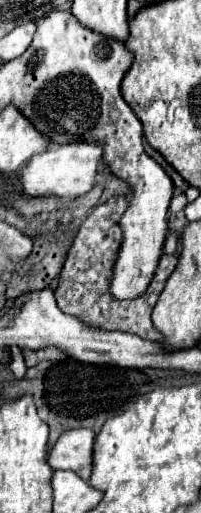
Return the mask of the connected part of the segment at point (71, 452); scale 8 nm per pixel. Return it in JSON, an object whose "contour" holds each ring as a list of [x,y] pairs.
{"contour":[[[69,429],[57,439],[47,463],[51,469],[75,471],[83,481],[87,481],[91,477],[93,443],[95,433],[91,429]]]}

